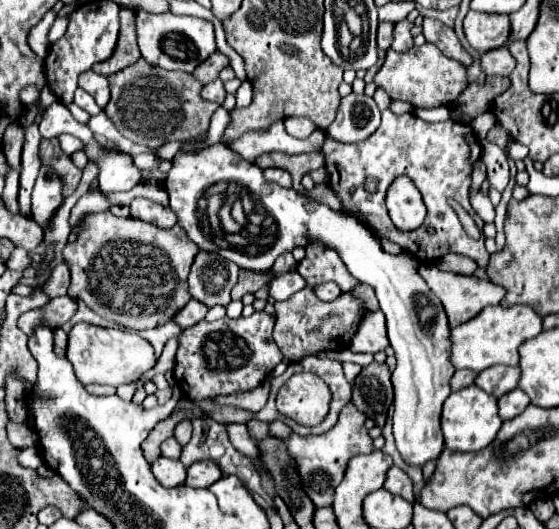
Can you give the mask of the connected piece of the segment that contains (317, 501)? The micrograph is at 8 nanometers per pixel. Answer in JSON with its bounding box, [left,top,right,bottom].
[282,401,372,507]

